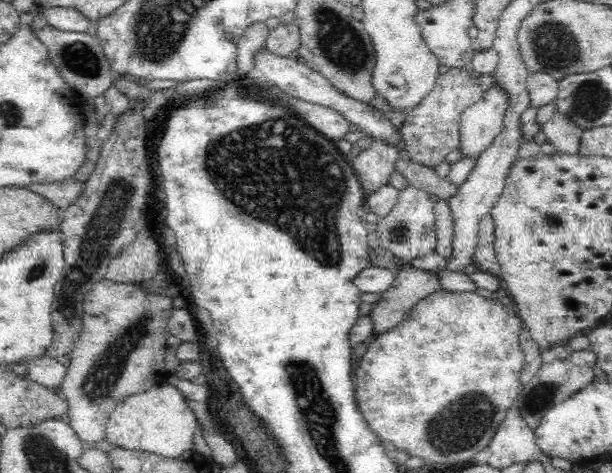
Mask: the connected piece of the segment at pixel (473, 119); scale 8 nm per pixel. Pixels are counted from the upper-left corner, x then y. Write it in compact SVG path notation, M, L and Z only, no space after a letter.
M492 86L481 99L466 108L459 120L458 150L464 160L477 160L482 156L503 128L507 96Z

